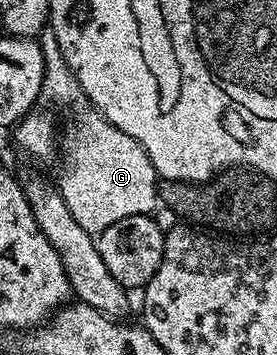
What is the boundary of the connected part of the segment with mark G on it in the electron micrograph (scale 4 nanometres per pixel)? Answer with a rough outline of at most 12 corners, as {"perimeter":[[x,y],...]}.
{"perimeter":[[57,40],[42,97],[71,110],[59,195],[92,236],[154,215],[145,148],[88,103]]}

